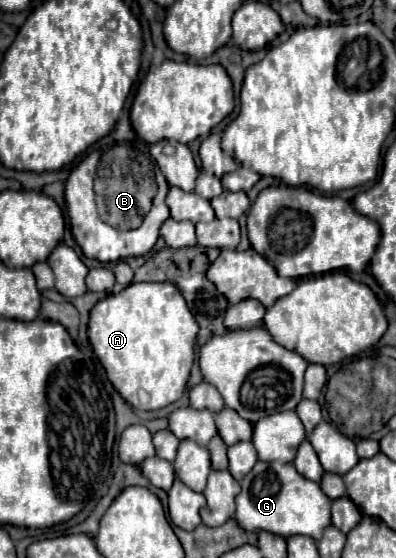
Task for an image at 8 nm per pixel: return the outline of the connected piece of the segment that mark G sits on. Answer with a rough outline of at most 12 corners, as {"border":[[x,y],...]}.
{"border":[[256,462],[234,520],[320,540],[332,500],[292,464]]}

